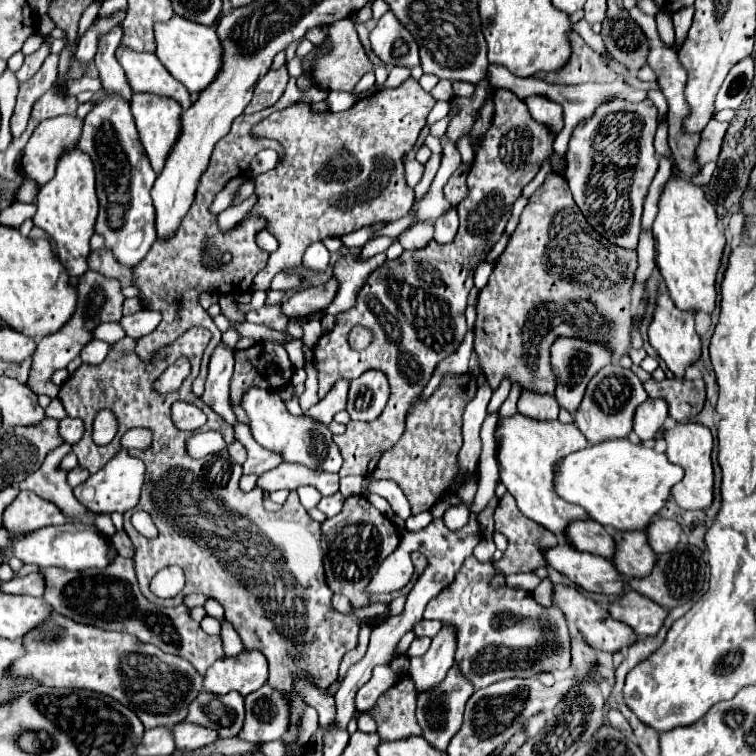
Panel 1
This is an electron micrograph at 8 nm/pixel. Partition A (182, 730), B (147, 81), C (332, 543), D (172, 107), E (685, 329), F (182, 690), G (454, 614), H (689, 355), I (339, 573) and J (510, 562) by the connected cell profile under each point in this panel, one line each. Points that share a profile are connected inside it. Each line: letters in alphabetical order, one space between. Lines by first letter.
A
B
C I
D
E H
F
G
J

